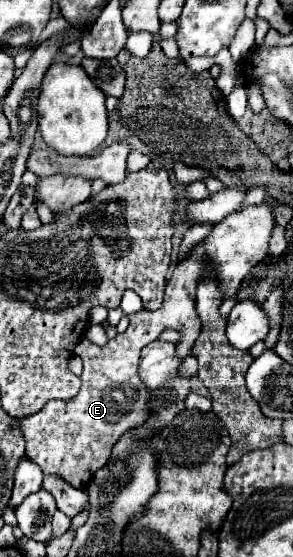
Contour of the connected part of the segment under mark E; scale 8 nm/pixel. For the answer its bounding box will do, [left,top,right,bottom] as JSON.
[18,203,276,489]

